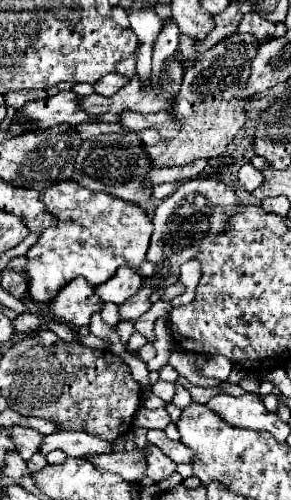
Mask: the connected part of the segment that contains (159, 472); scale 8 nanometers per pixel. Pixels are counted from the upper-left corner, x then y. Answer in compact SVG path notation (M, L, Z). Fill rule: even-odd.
M146 443L144 447L144 453L146 453L146 475L154 481L160 481L164 477L168 477L170 473L176 471L176 463L172 459L168 459L156 445L152 443Z

